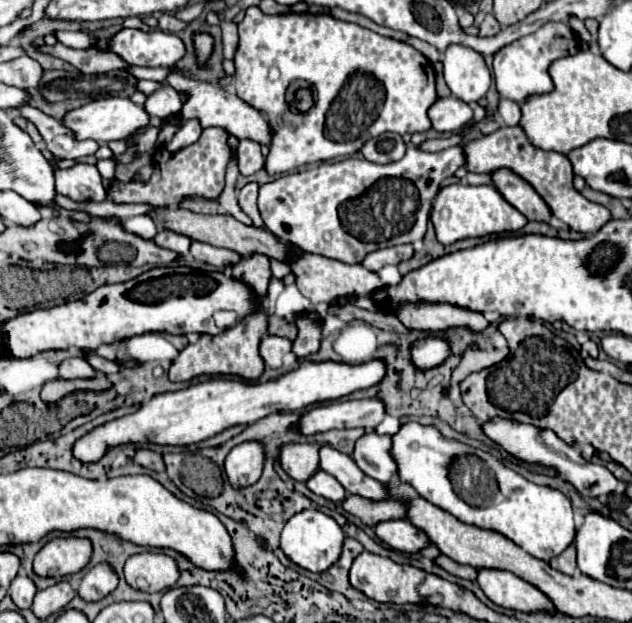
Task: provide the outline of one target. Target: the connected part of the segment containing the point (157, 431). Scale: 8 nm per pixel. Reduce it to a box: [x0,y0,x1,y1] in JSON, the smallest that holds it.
[74,359,386,463]

